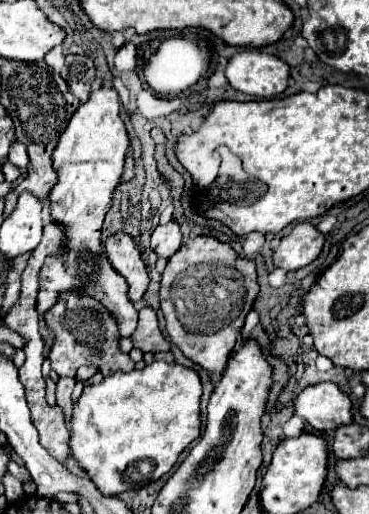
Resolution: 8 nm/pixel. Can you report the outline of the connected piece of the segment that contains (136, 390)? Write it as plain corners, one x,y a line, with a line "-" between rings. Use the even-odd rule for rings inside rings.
154,361
144,369
134,369
130,373
116,371
114,375
104,377
98,385
86,385
80,399
74,403
68,425
68,445
72,457
96,489
106,497
158,481
162,475
172,471
180,453
200,437
200,395
202,385
198,373
184,365
166,361

